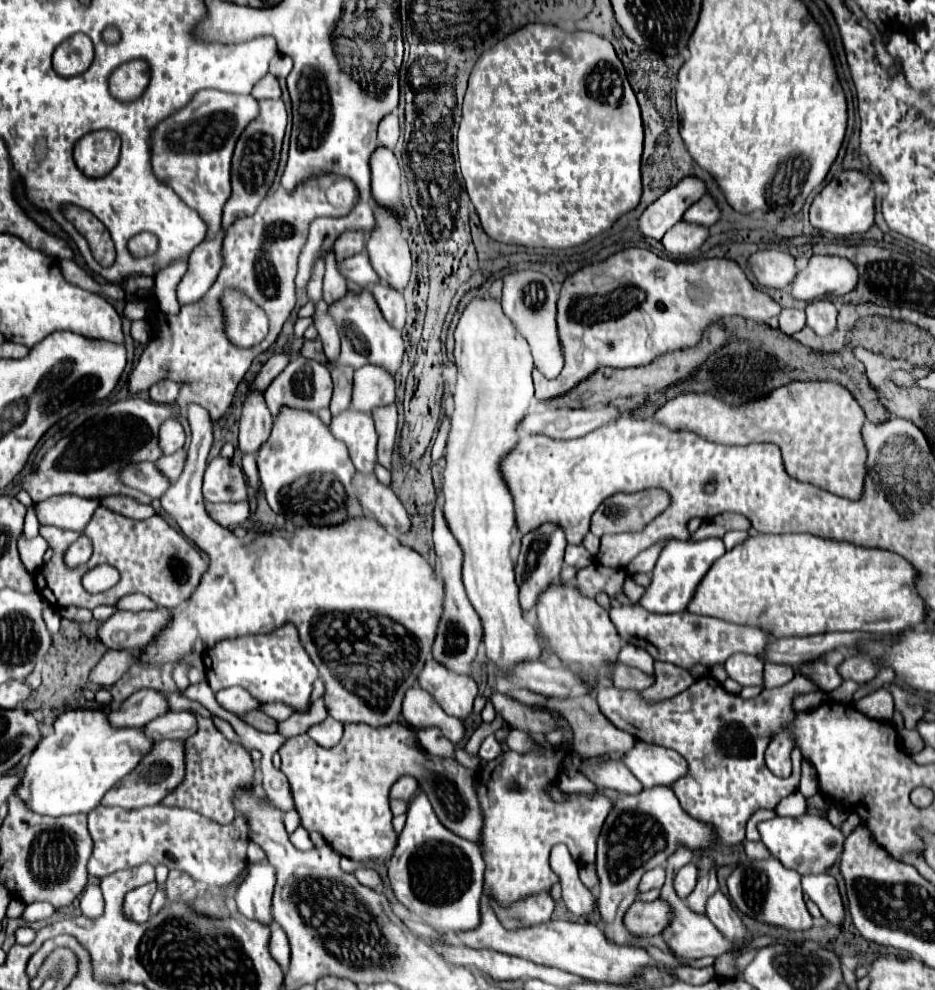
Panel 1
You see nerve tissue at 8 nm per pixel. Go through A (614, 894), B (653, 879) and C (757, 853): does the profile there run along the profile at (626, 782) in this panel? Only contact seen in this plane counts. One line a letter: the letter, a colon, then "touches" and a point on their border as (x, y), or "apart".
A: touches (632, 794)
B: apart
C: apart

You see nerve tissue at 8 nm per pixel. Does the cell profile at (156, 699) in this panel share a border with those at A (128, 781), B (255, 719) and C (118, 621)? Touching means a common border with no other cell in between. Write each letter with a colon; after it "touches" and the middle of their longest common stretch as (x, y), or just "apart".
A: apart
B: apart
C: apart

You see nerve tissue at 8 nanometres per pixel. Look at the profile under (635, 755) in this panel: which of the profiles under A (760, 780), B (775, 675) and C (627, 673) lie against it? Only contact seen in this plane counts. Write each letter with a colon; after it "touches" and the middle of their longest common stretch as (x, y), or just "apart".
A: touches (671, 749)
B: apart
C: apart

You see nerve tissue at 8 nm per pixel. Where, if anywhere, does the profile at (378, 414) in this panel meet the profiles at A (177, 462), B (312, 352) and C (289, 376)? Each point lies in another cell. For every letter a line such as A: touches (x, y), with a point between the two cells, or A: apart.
A: apart
B: apart
C: apart

